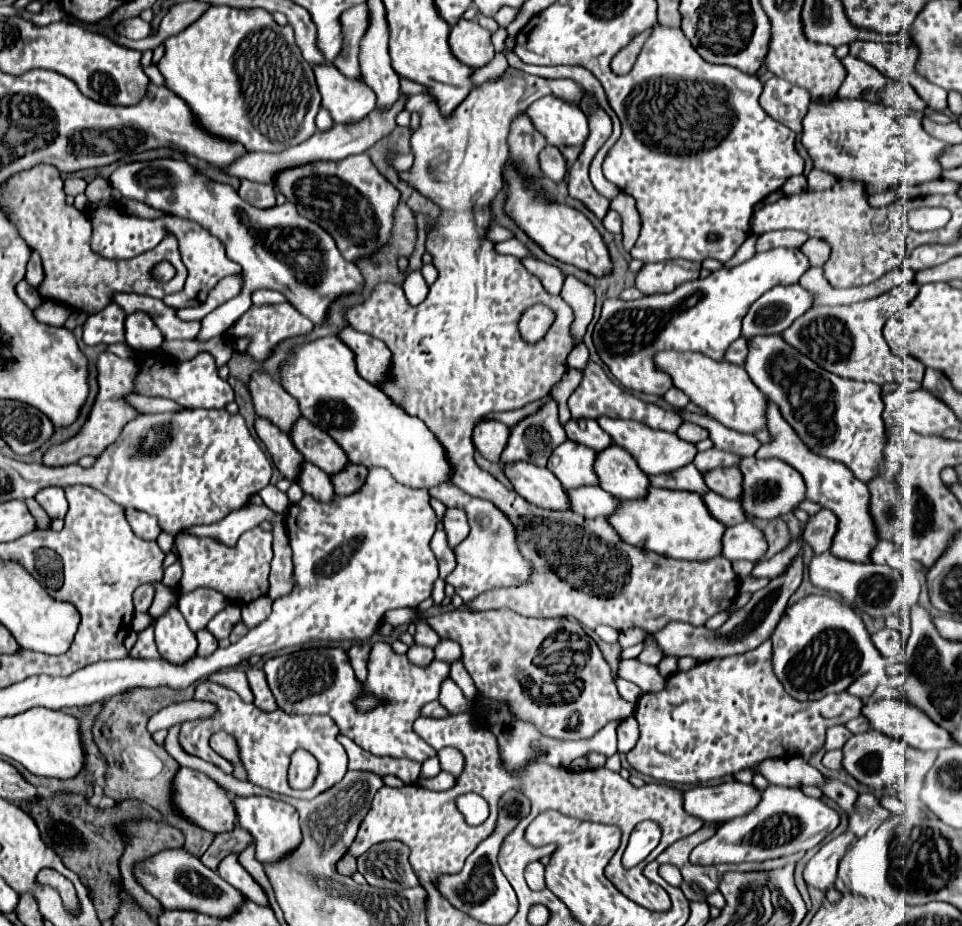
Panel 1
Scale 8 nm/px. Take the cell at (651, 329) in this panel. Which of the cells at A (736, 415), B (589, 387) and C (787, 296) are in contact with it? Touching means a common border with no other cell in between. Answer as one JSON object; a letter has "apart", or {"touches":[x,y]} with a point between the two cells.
{"A":{"touches":[678,351]},"B":{"touches":[627,389]},"C":{"touches":[759,297]}}

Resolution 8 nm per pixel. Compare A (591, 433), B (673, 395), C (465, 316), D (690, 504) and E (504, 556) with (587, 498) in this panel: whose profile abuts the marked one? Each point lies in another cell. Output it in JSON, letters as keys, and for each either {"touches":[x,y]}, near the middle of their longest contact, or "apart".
{"A":"apart","B":"apart","C":{"touches":[586,517]},"D":{"touches":[612,510]},"E":"apart"}

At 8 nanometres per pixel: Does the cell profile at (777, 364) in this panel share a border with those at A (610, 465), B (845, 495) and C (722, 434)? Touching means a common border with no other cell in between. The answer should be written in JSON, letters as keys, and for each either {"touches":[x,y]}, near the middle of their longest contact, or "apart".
{"A":"apart","B":{"touches":[810,448]},"C":"apart"}

